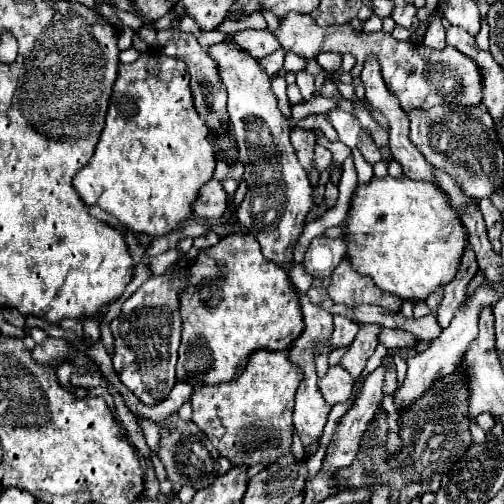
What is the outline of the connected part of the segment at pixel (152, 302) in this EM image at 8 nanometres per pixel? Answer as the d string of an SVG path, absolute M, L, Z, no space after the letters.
M188 268L176 276L152 276L148 278L124 304L116 320L110 322L114 336L114 370L124 386L146 406L158 404L168 398L176 384L176 352L180 344L182 320L178 312L180 290L184 288Z

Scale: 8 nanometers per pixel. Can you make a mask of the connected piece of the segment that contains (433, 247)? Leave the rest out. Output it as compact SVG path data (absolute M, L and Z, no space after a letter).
M374 176L368 184L358 184L350 198L350 210L342 228L342 236L348 244L346 258L352 268L362 276L370 276L378 288L402 300L426 300L440 286L446 286L454 278L460 256L466 248L466 228L452 210L446 192L432 186L432 182L416 182L406 176Z

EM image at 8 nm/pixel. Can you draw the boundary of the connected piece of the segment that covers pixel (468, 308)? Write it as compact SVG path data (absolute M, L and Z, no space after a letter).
M484 284L480 288L476 288L476 294L468 300L468 304L464 308L458 308L456 314L454 314L454 320L452 324L442 330L442 334L430 344L430 348L418 356L410 356L408 358L408 372L406 372L406 378L402 382L402 386L396 390L394 394L394 406L398 412L404 412L406 408L414 406L428 390L432 390L432 386L442 380L444 376L452 374L464 354L464 350L468 348L468 344L478 336L478 314L482 308L486 306L494 306L496 302L496 292L492 290L492 286Z

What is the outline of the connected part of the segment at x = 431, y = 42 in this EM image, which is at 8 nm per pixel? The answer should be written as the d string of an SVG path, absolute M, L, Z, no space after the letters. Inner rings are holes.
M440 16L438 18L432 18L430 20L430 26L428 26L428 32L424 36L424 46L430 46L434 50L444 50L446 48L446 40L444 40L444 26L440 22Z

